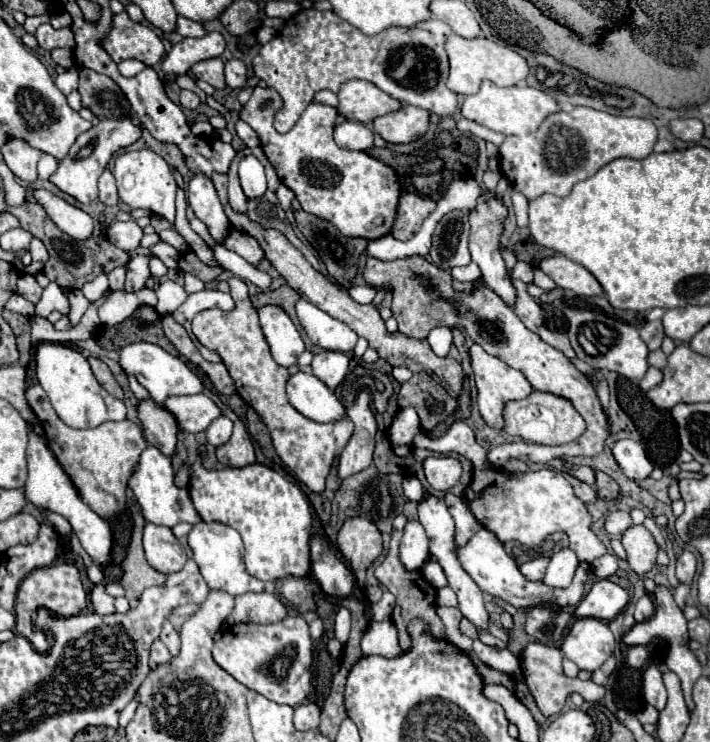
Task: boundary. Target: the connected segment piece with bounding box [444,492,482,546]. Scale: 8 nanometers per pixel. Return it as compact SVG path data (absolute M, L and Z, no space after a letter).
M446 492L444 502L456 522L456 544L458 546L466 546L466 542L482 528L482 524L476 520L476 516L470 512L468 504L464 498L454 496L450 492Z

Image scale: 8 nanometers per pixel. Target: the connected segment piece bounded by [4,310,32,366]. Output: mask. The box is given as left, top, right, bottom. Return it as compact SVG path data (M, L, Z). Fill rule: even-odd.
M4 310L4 320L12 326L14 334L16 334L16 344L20 350L20 360L18 364L26 366L30 362L30 354L32 354L32 344L30 344L30 320L22 314L14 314Z

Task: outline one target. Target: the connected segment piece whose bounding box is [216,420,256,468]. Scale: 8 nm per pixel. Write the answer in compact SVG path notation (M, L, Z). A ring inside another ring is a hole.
M234 420L234 434L224 446L216 448L216 456L218 456L220 464L236 466L236 468L242 468L242 466L256 462L254 446L250 442L248 430L242 420Z

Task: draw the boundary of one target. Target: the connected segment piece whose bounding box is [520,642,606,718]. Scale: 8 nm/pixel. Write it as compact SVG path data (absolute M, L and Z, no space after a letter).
M530 642L520 655L520 663L522 674L526 674L526 686L528 686L530 694L534 696L540 712L546 718L554 716L554 714L560 714L562 708L564 708L564 700L570 694L574 694L574 692L578 692L586 702L602 700L604 694L606 694L606 688L594 684L592 680L582 682L580 678L568 678L568 676L564 676L564 672L562 672L562 652L558 648L554 648L554 646L544 646L540 642Z

